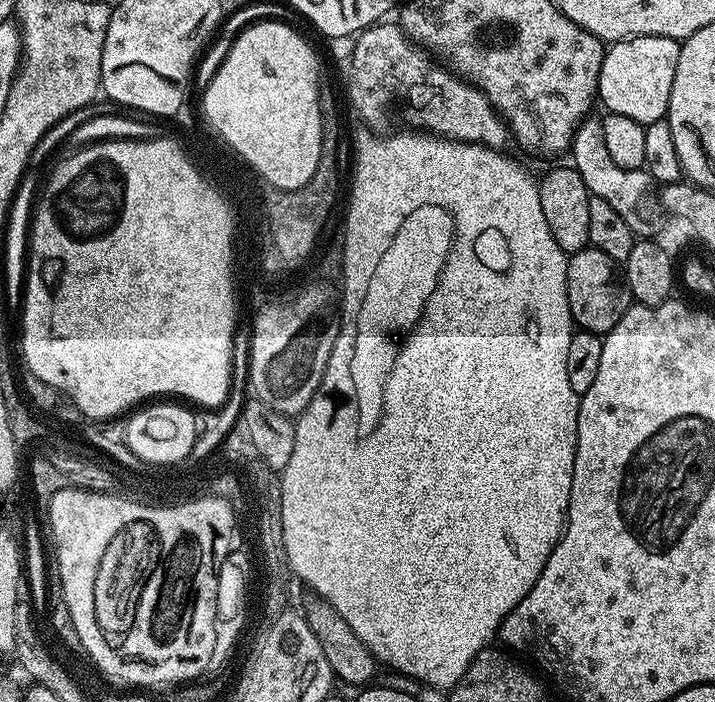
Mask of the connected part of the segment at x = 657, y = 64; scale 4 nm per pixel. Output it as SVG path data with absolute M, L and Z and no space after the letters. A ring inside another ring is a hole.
M631 36L629 40L615 41L604 53L598 89L599 103L604 103L608 112L626 114L626 118L634 118L634 122L645 126L665 119L680 45L679 40L661 36Z

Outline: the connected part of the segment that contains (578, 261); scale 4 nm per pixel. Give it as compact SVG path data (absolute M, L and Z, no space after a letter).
M586 247L568 256L568 269L566 270L566 286L568 287L568 297L570 298L570 314L572 323L577 329L597 334L607 334L618 326L622 314L632 307L634 301L632 292L628 288L628 281L624 279L617 261L610 258L610 254L602 254L602 250L594 247Z

